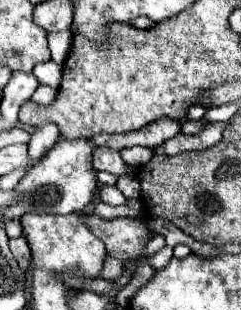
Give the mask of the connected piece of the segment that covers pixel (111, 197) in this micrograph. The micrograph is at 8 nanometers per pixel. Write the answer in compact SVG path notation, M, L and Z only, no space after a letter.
M102 187L100 189L100 199L108 205L122 205L126 201L126 197L120 193L118 187Z

